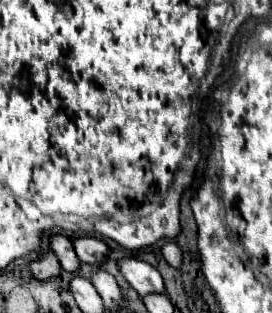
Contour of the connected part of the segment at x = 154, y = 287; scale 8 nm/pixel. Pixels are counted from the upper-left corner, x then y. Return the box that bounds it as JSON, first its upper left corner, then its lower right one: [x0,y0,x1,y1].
[118,258,164,296]

